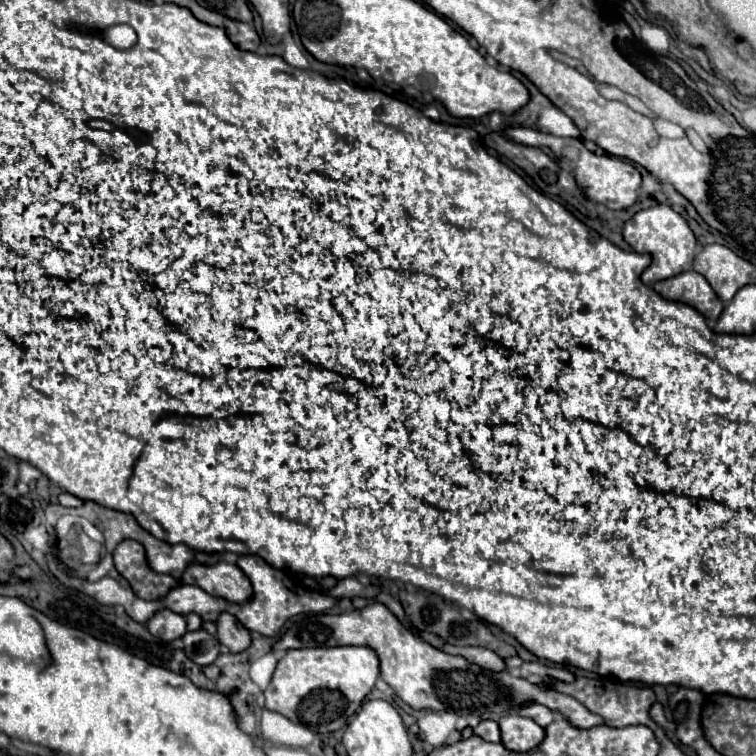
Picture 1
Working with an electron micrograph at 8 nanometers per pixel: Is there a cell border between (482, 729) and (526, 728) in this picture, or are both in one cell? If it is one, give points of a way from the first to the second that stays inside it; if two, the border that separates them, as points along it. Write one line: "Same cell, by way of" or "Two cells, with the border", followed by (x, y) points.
Two cells, with the border (497, 719), (501, 731), (501, 742)

